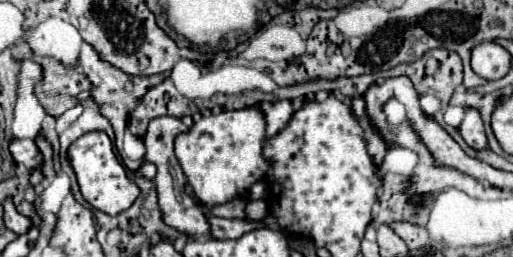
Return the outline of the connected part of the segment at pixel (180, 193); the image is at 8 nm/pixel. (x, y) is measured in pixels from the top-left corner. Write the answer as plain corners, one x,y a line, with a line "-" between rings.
156,117
152,119
152,123
148,125
148,131
144,135
144,143
146,143
146,161
154,163
158,169
158,175
154,179
154,185
158,189
158,205
162,209
164,221
166,225
194,237
194,239
210,239
210,221
206,215
204,205
192,197
186,189
186,177
182,173
182,167
174,155
174,139
178,133
188,131
188,127
178,119
178,117

